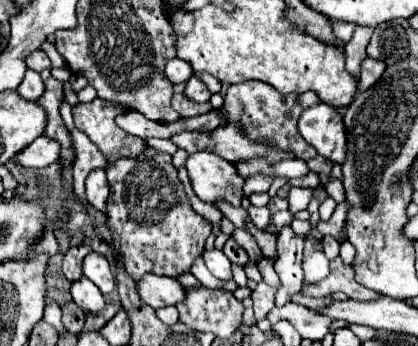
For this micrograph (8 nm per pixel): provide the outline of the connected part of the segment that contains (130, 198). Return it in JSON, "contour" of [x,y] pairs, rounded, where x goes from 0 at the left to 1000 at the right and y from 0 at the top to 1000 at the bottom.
{"contour":[[[347,428],[337,451],[289,457],[256,480],[251,497],[266,538],[251,630],[261,671],[285,682],[285,711],[270,711],[270,723],[289,746],[299,786],[323,815],[347,792],[433,798],[452,786],[467,746],[490,728],[505,647],[457,601],[409,445]]]}

